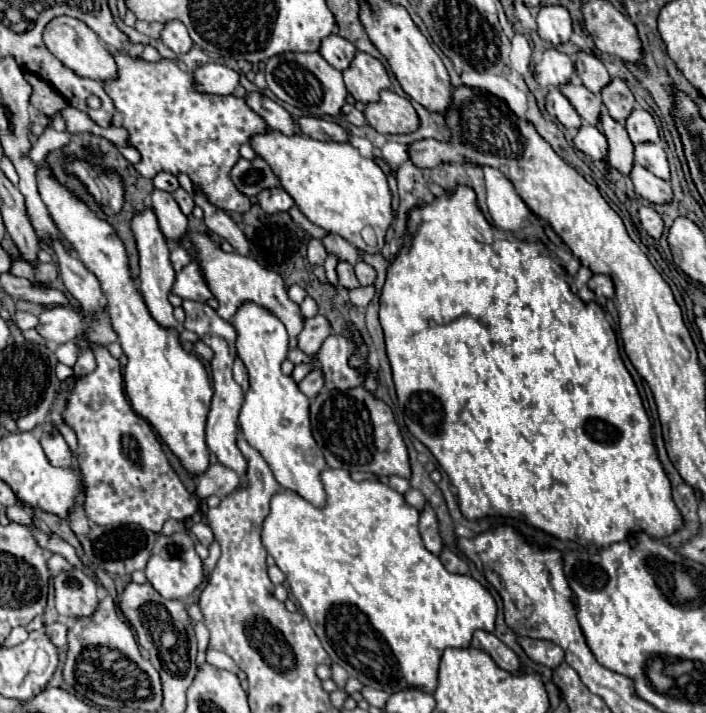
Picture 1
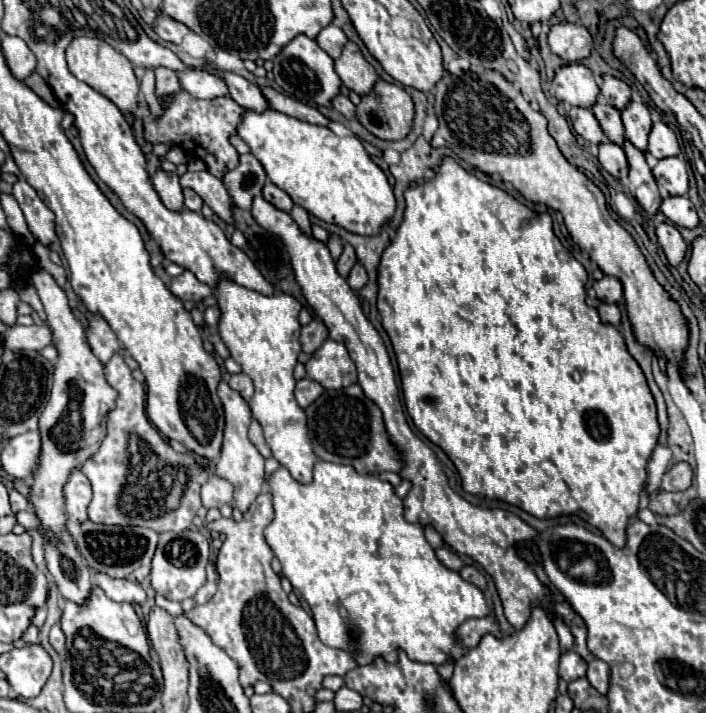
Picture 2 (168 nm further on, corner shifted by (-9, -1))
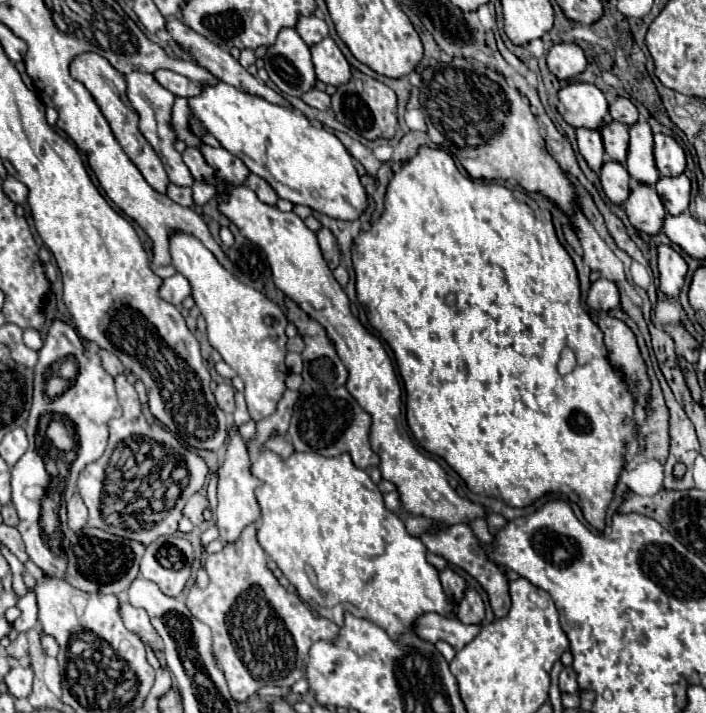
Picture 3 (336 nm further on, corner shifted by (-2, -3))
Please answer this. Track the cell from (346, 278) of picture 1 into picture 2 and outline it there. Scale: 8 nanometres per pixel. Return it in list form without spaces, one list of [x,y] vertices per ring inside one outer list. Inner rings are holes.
[[[344,245],[344,251],[342,251],[342,255],[340,255],[340,259],[338,259],[338,263],[336,263],[336,269],[338,269],[338,273],[346,279],[348,277],[348,273],[350,273],[350,269],[356,265],[356,253],[354,253],[354,249],[352,249],[352,245]]]

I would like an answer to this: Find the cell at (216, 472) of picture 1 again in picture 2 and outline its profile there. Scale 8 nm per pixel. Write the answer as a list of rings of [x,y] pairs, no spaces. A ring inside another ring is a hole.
[[[216,473],[210,475],[208,483],[202,487],[202,505],[204,507],[222,507],[232,501],[234,495],[234,485]]]

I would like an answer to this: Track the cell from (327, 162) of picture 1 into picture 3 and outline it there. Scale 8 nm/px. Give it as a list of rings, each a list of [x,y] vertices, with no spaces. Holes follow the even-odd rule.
[[[217,81],[215,85],[203,83],[201,93],[197,97],[189,97],[187,101],[191,115],[205,127],[205,131],[213,135],[221,143],[221,147],[237,155],[251,173],[263,177],[281,199],[287,199],[293,205],[307,205],[313,211],[321,211],[333,219],[345,221],[357,219],[367,209],[367,195],[353,165],[353,157],[333,133],[325,131],[323,127],[313,127],[309,119],[295,107],[269,103],[267,99],[259,95],[249,95],[225,81]]]

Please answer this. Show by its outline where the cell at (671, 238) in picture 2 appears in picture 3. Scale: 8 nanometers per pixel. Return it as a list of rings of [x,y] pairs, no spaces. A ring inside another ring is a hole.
[[[659,245],[659,289],[669,297],[677,297],[681,293],[681,287],[685,285],[685,277],[685,259],[675,249]]]

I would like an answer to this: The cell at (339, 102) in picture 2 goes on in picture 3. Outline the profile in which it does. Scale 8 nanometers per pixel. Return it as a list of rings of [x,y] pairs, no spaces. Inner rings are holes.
[[[311,89],[311,91],[307,91],[307,93],[303,93],[303,97],[301,97],[307,105],[311,105],[311,107],[315,107],[315,109],[321,109],[321,111],[329,111],[331,107],[329,107],[329,95],[327,93],[323,93],[323,91],[317,91],[317,89]]]

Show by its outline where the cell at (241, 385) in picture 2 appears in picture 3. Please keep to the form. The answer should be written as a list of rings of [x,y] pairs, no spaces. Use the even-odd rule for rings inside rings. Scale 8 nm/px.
[[[225,383],[217,385],[217,389],[215,389],[215,401],[217,401],[217,405],[219,405],[227,415],[231,415],[233,409],[235,409],[233,391],[235,391],[235,389],[233,389],[231,385],[225,385]]]

